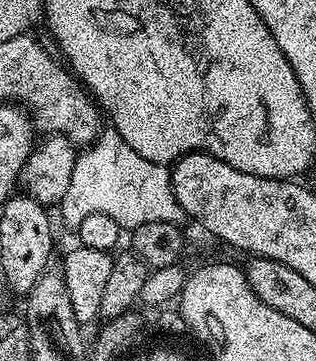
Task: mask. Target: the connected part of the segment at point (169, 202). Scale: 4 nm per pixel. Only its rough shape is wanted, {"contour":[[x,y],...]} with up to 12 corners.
{"contour":[[117,133],[75,158],[60,204],[77,229],[187,222],[169,166]]}

